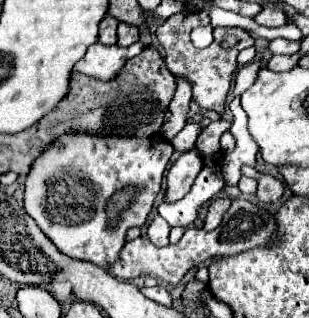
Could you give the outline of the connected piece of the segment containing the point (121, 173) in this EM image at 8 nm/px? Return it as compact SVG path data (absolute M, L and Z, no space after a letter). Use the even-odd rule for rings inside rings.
M67 132L43 148L43 152L31 164L25 180L23 208L59 248L59 252L69 258L105 266L121 252L127 228L145 224L153 200L161 190L161 178L171 154L173 146L163 134L137 138ZM123 188L135 188L137 194L129 208L123 210L119 220L113 224L105 212L107 200Z

